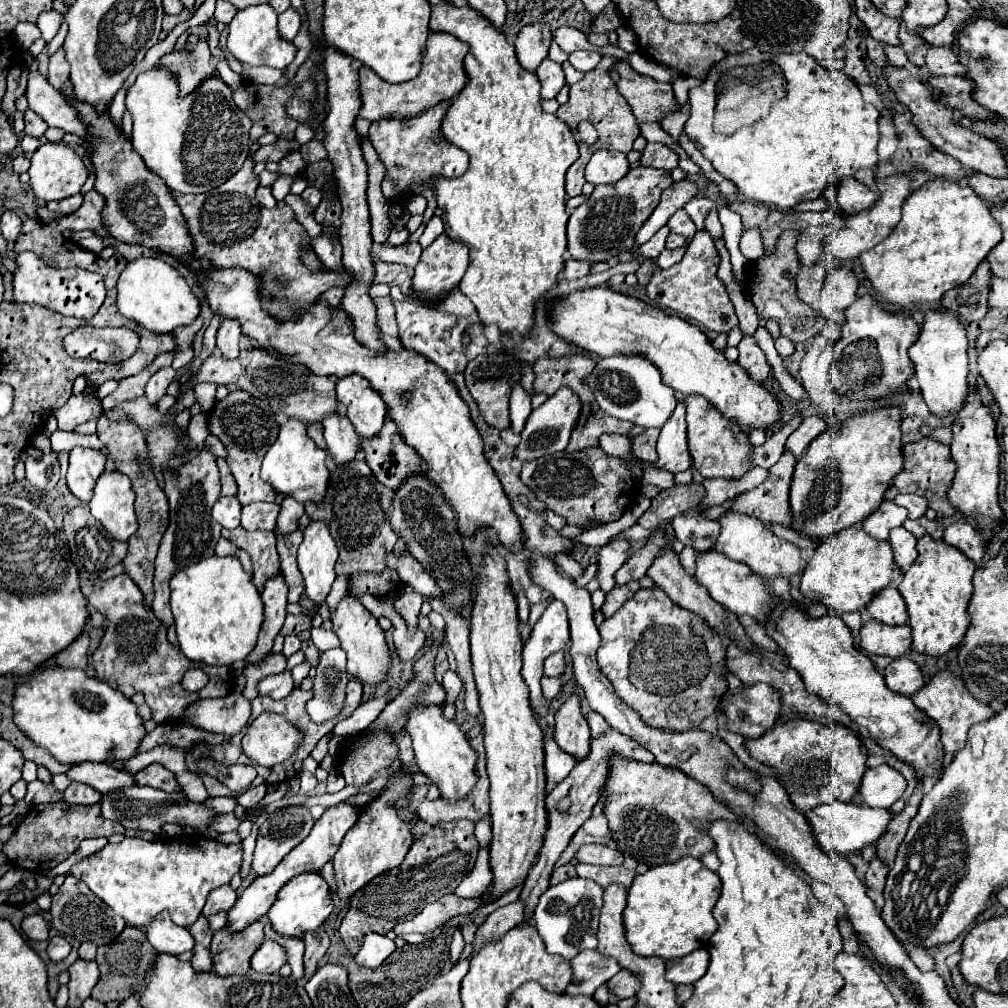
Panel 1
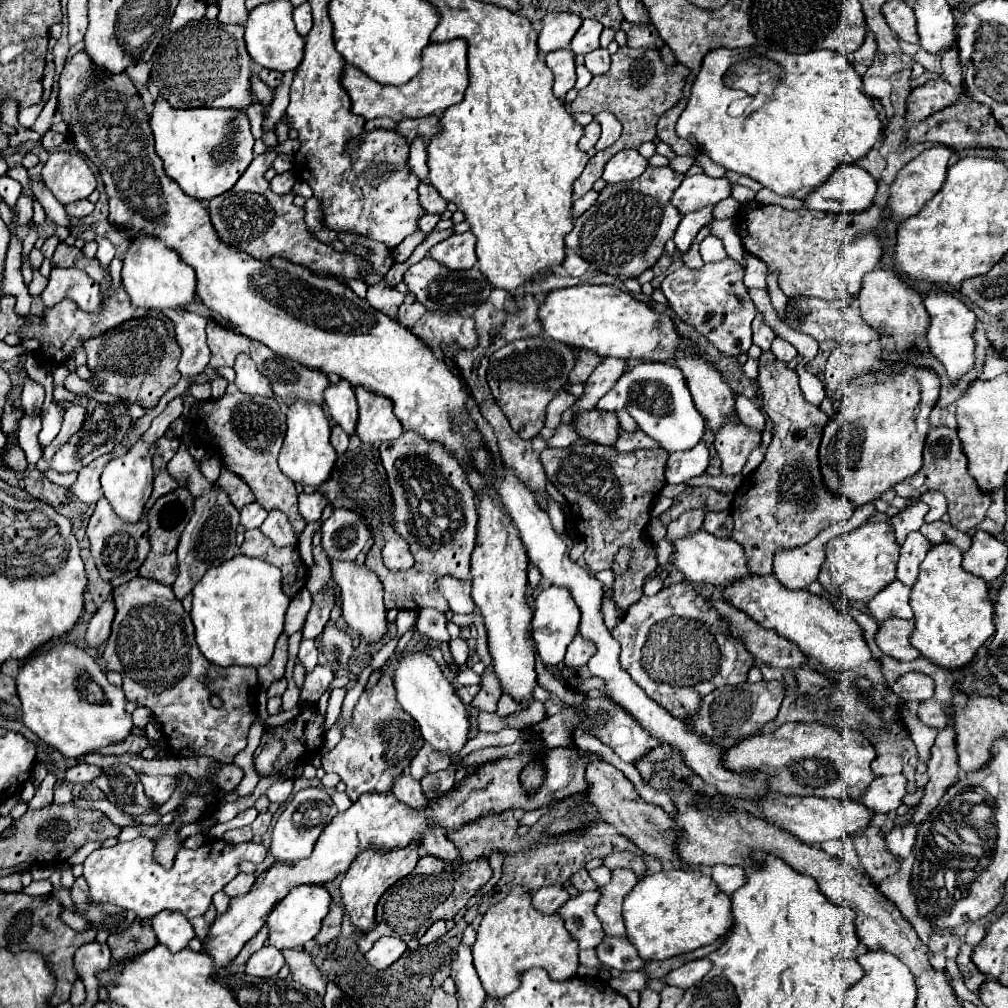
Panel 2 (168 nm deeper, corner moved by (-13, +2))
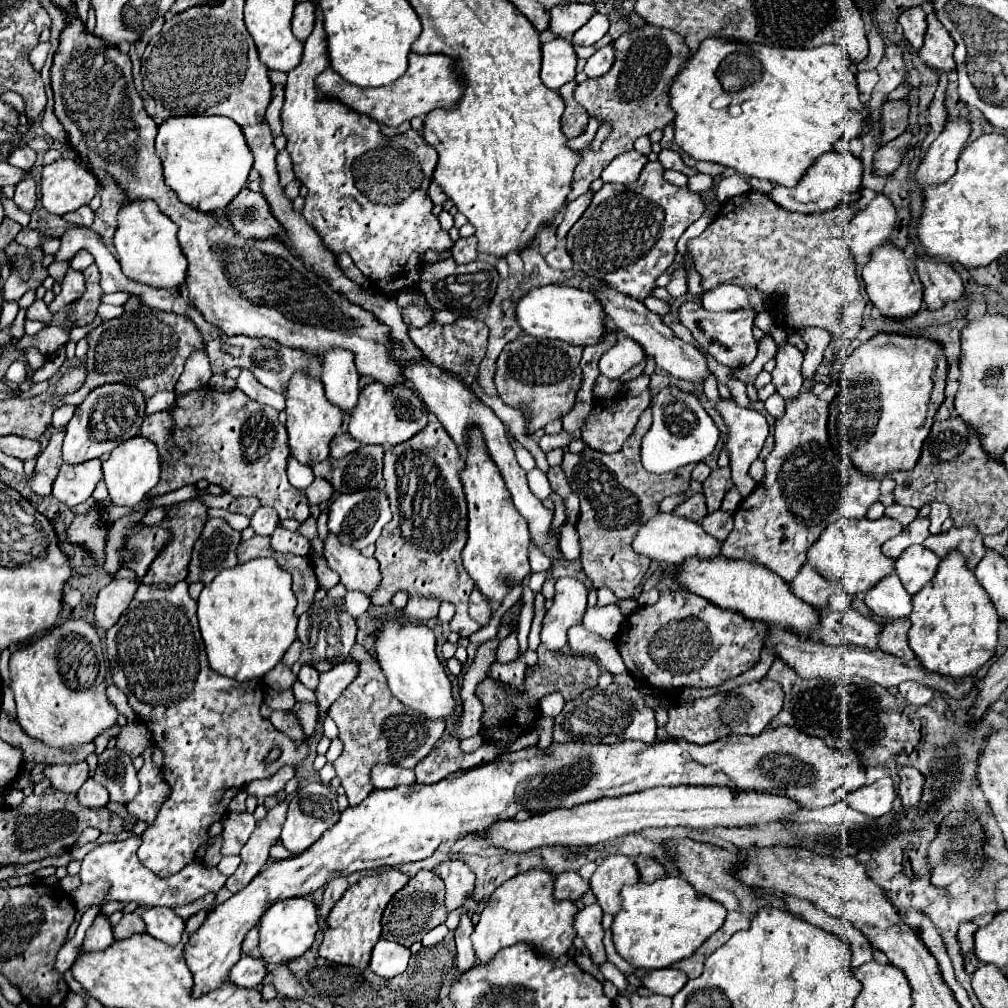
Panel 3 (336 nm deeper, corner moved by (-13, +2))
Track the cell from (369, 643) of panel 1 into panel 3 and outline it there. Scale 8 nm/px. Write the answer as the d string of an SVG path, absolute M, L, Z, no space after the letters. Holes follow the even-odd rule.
M328 535L324 541L324 557L348 591L360 591L372 597L378 589L382 575L374 557L364 557L358 549L340 545L334 535Z

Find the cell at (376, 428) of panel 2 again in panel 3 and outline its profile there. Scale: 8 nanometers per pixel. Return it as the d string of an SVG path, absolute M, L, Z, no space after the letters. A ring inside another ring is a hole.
M368 383L360 391L360 401L356 409L350 413L348 433L364 443L364 445L398 445L416 435L428 423L428 409L424 407L422 399L410 387L392 387L386 391L380 383Z

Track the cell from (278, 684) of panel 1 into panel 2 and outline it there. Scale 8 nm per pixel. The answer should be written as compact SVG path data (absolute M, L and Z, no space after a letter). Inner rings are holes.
M316 667L312 673L306 675L302 693L300 693L300 703L308 703L308 705L318 705L322 693L330 687L334 679L334 669L332 667Z

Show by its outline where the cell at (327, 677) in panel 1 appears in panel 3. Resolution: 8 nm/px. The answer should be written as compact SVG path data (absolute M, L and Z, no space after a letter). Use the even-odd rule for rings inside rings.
M320 599L316 603L310 605L310 609L300 615L300 623L298 623L298 637L302 641L302 655L300 655L300 663L308 663L312 667L316 667L318 671L328 671L336 665L340 665L342 661L346 661L350 647L356 641L356 621L354 617L350 617L346 613L344 607L344 599Z

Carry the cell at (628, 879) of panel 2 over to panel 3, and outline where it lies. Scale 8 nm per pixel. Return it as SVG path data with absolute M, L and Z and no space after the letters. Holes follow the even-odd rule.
M616 855L604 859L604 863L598 865L590 879L590 887L598 899L598 905L604 913L616 915L622 909L622 897L620 889L624 885L638 883L640 875L636 871L636 865L630 857Z

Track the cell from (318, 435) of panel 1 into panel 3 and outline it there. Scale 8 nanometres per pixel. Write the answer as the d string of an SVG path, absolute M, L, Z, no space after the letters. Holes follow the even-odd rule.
M340 433L340 435L336 435L336 437L332 439L332 443L330 443L330 457L340 459L340 457L356 451L358 447L360 447L360 443L358 443L356 439L352 439L348 433Z

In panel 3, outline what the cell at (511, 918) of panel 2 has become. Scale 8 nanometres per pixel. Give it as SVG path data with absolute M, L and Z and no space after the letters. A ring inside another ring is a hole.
M532 869L528 873L508 879L492 893L472 933L474 953L482 967L486 967L498 951L516 945L518 941L526 943L528 947L532 947L534 951L538 951L548 959L560 959L562 955L568 953L576 937L572 917L578 909L572 901L552 899L552 889L554 889L552 875L548 875L548 871L544 869Z

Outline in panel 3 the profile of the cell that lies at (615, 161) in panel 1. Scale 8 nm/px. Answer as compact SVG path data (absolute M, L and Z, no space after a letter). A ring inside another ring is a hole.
M628 151L612 159L612 163L602 171L604 183L632 183L638 179L642 167L648 159L638 151Z

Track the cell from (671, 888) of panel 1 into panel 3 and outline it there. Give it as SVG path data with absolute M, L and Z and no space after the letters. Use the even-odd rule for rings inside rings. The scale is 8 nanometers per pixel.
M660 877L652 885L636 883L622 889L622 911L614 917L612 935L618 955L632 967L648 971L642 985L658 995L672 997L688 983L688 975L668 965L692 955L724 925L724 919L726 909L708 895L698 893L682 877Z

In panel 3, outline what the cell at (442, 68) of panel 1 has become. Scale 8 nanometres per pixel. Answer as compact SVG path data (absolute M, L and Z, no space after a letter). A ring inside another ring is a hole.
M410 53L408 71L390 85L376 87L376 89L358 87L358 85L344 81L332 69L326 69L324 73L320 73L318 79L316 79L316 85L318 85L320 95L334 97L334 99L346 103L346 107L354 109L356 113L364 113L378 123L398 127L402 121L410 121L412 117L418 117L418 115L428 115L434 109L454 109L454 107L458 107L458 103L460 103L460 99L466 91L466 83L460 77L460 73L456 71L458 69L456 65L458 63L452 57L442 55L442 53L432 53L432 55Z

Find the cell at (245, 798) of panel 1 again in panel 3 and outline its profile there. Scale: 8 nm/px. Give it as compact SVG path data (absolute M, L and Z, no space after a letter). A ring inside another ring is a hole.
M228 811L222 817L222 827L224 827L222 829L222 837L224 837L222 855L232 855L244 847L244 843L256 829L256 821L248 811L242 811L242 813Z

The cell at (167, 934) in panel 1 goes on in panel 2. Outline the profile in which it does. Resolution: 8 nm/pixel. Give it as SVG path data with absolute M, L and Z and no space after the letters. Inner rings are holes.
M160 911L152 917L152 929L160 943L164 943L170 951L180 951L188 945L188 941L194 937L194 929L190 921L180 913Z

